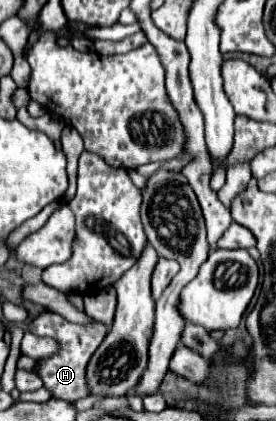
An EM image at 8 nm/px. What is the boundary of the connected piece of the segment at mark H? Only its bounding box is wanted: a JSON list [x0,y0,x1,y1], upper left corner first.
[28,312,108,402]

